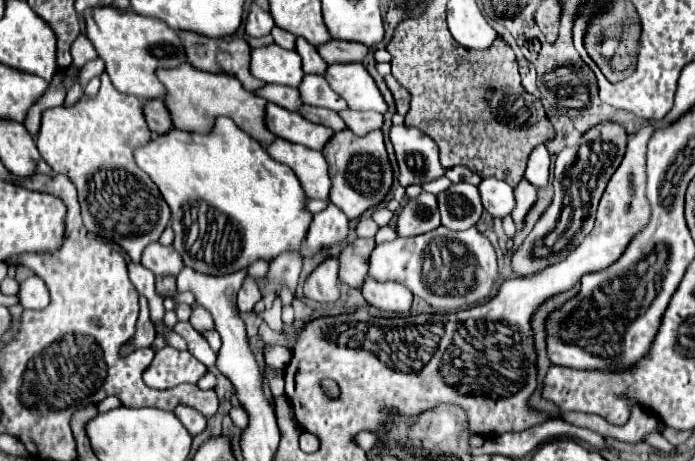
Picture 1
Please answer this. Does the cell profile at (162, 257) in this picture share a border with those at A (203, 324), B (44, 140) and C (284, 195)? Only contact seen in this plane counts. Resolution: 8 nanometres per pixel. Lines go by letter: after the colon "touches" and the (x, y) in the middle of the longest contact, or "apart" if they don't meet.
A: apart
B: touches (144, 249)
C: touches (180, 254)

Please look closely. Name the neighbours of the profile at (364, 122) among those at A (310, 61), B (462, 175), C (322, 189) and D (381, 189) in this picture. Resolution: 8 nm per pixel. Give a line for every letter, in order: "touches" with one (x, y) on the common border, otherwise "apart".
A: apart
B: apart
C: apart
D: touches (360, 135)

